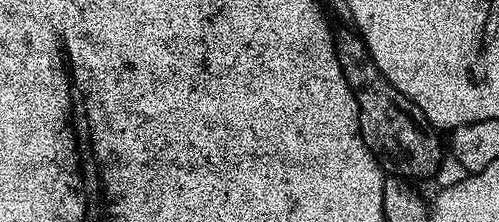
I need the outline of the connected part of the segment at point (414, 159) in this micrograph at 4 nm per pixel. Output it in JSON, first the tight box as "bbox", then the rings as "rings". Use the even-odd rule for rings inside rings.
{"bbox":[336,31,444,182],"rings":[[[355,31],[339,33],[336,36],[336,53],[342,66],[342,74],[355,94],[360,111],[360,133],[366,146],[376,156],[376,161],[385,173],[401,176],[412,182],[432,176],[440,168],[444,152],[440,149],[437,129],[427,118],[392,85],[378,70],[370,58],[364,39]]]}

